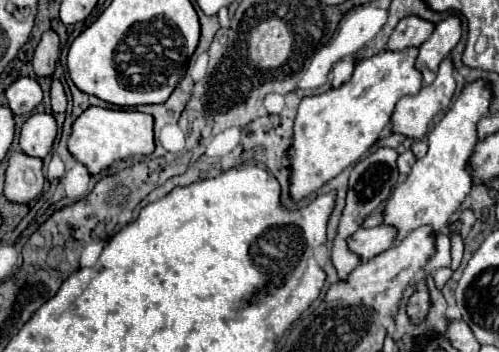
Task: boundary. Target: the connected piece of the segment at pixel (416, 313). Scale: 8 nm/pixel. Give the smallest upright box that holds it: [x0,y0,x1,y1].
[407,281,429,323]

